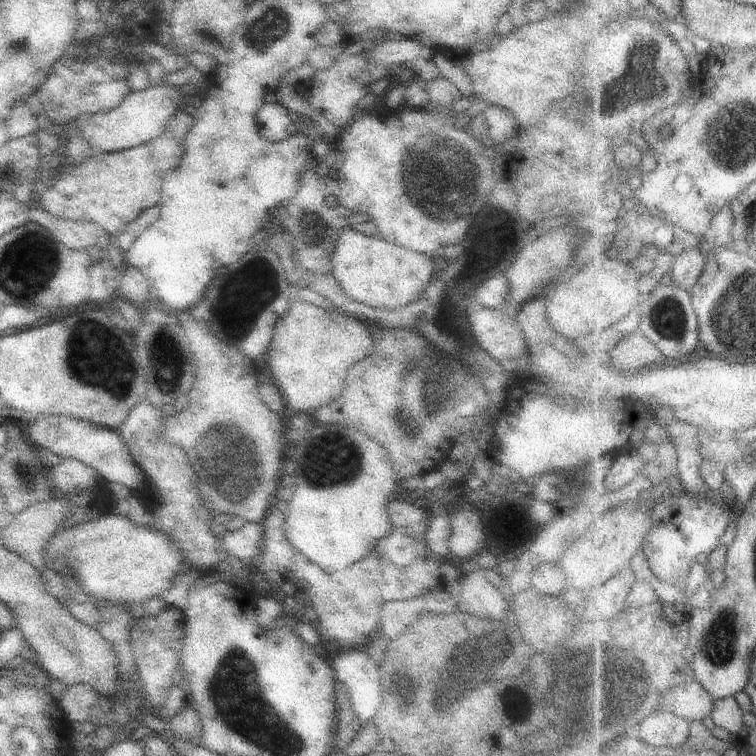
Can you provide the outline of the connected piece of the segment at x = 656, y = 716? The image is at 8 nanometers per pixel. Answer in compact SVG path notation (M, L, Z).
M660 710L641 722L640 736L654 746L663 746L668 751L676 752L690 738L693 723L693 720L670 710Z

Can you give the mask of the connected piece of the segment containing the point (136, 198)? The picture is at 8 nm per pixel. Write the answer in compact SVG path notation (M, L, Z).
M180 109L158 138L122 152L92 154L84 164L76 165L76 176L82 178L78 196L66 198L56 188L50 188L42 194L43 208L60 218L95 222L108 233L118 236L129 222L147 208L159 204L163 178L182 162L187 149L185 138L194 123L195 118Z

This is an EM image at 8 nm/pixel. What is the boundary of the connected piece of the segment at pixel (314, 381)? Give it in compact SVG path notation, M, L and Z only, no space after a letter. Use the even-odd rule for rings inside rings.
M296 293L291 298L289 310L277 319L275 326L266 362L288 407L298 412L317 412L339 399L345 390L350 367L375 353L373 330L367 322L336 308L328 312L300 300Z

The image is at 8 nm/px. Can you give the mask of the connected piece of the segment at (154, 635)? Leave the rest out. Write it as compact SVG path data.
M167 606L165 611L159 612L158 616L150 616L146 612L141 622L135 621L131 634L131 645L148 705L162 708L168 700L168 694L174 686L172 674L176 672L182 662L185 628L184 611L171 606Z

